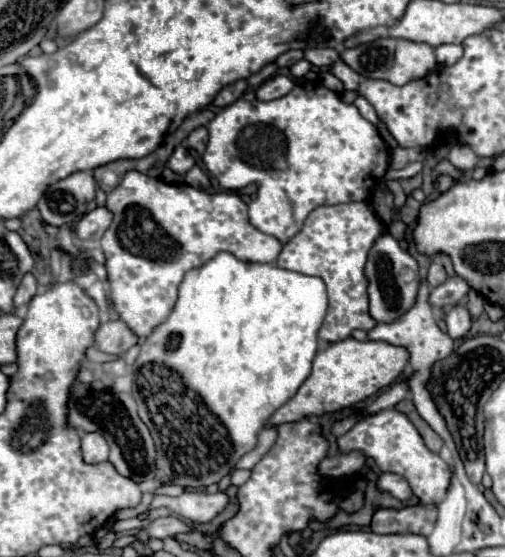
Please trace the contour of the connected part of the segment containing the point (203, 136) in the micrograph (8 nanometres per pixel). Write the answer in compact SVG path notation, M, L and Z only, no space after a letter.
M198 127L198 129L194 129L194 131L188 135L188 145L190 145L194 151L198 151L200 155L206 151L206 143L208 143L208 131L206 131L206 127Z

